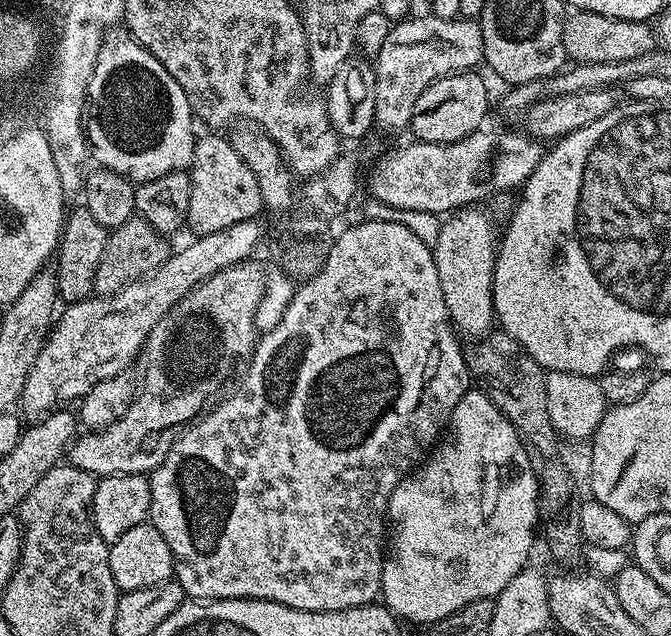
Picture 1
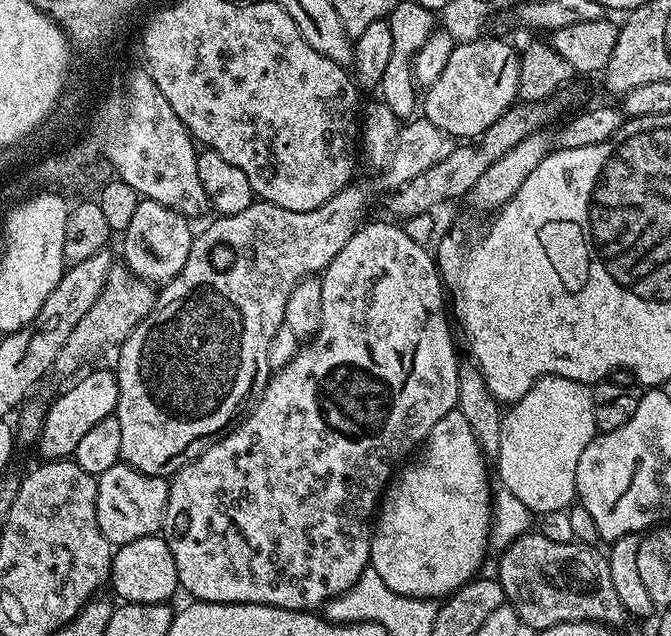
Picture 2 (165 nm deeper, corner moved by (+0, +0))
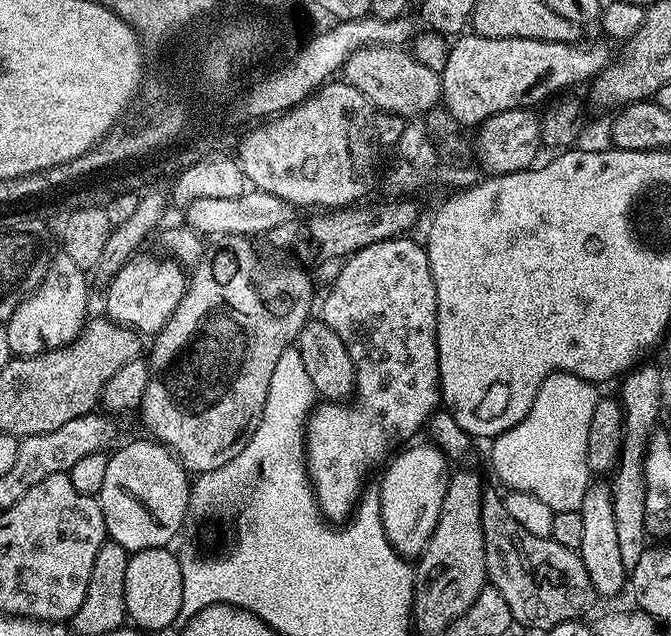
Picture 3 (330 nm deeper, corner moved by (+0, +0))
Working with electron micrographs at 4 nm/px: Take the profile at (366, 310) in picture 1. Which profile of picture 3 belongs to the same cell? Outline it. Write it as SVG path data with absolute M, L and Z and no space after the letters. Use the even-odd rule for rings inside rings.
M412 238L374 242L347 257L339 265L340 273L324 300L323 319L330 322L335 334L342 338L346 350L350 350L356 371L354 399L351 402L317 403L308 418L304 437L304 455L308 478L312 481L312 493L316 496L321 514L329 522L347 521L355 513L366 488L364 479L376 467L379 469L401 445L411 441L411 436L427 425L433 412L442 404L434 278L427 251L408 239Z

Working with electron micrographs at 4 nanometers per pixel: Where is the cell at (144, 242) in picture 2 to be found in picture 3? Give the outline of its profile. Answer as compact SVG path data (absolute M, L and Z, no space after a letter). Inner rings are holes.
M137 254L110 277L107 281L108 293L104 296L107 319L141 334L155 334L166 326L178 302L182 302L184 297L186 272L175 260L163 259Z

